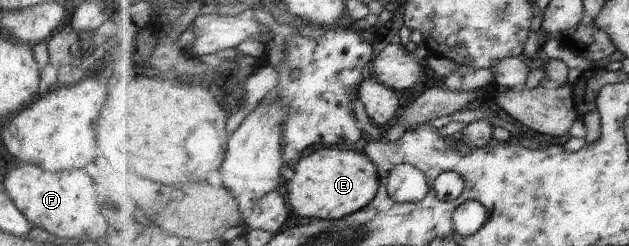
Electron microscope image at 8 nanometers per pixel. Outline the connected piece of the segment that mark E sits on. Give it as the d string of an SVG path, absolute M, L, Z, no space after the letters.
M322 148L303 158L294 170L295 177L289 183L293 212L311 220L347 218L370 206L383 186L383 175L376 162L368 154L354 150Z

